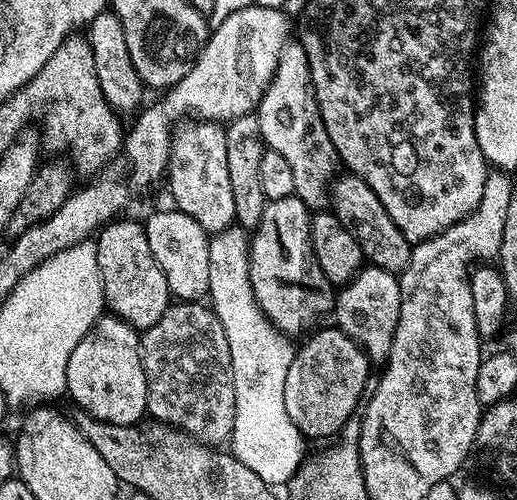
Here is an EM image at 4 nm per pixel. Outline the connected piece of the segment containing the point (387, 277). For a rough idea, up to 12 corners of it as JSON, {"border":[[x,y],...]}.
{"border":[[379,265],[341,290],[342,332],[369,360],[392,351],[404,294]]}

